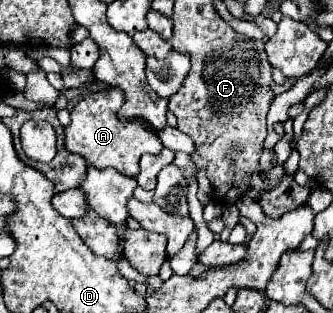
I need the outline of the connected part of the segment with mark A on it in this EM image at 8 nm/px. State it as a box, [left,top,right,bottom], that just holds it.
[65,87,163,177]

